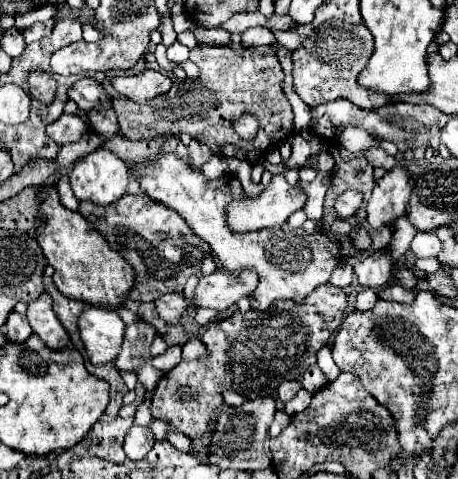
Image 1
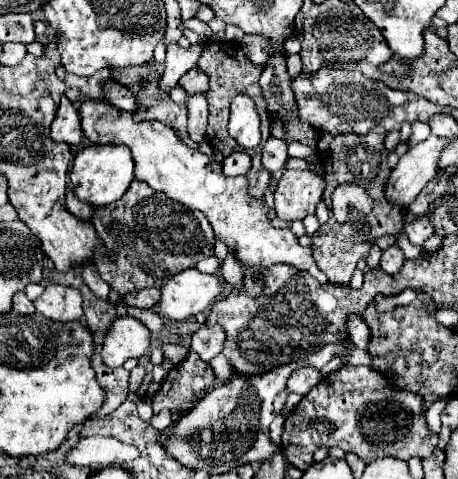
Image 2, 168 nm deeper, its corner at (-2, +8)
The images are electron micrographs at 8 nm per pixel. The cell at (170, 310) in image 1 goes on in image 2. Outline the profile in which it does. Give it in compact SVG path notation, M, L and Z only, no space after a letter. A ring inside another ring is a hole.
M142 288L142 290L134 290L130 294L120 296L120 300L126 306L136 306L136 308L154 308L160 300L160 290L158 288Z

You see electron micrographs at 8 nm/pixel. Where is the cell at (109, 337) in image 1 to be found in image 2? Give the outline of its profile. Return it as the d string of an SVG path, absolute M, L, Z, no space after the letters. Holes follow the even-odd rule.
M116 318L106 334L102 346L102 360L110 368L122 366L128 358L142 358L148 354L152 344L150 330L136 318Z

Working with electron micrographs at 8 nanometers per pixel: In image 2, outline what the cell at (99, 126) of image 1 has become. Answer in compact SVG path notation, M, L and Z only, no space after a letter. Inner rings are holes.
M104 100L82 102L78 114L82 120L82 132L92 144L126 144L132 150L136 180L150 184L156 192L164 192L170 200L200 210L212 224L216 236L222 238L230 250L236 250L242 266L270 268L274 264L290 264L298 270L310 272L320 284L328 282L326 274L318 270L310 246L302 248L290 228L272 228L264 200L256 200L248 194L246 176L226 178L220 162L208 158L196 148L188 148L166 124L150 120L136 122L132 112L120 110Z

